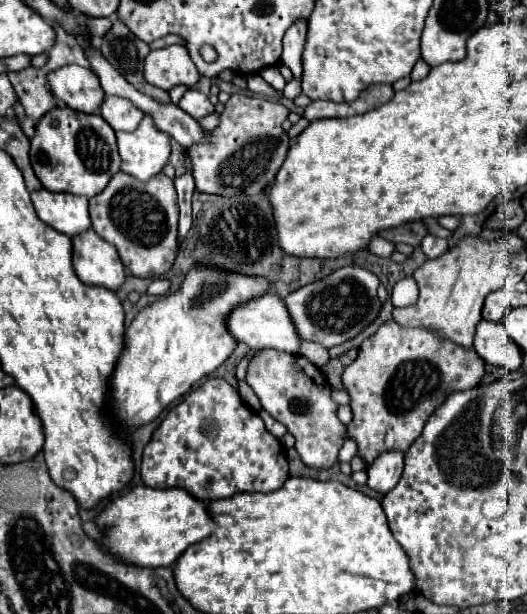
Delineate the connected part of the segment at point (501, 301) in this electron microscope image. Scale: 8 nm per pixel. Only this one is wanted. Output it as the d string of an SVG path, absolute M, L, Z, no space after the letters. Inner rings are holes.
M496 290L490 292L484 300L484 310L482 310L482 318L484 320L502 320L506 310L510 308L510 296L504 290Z

